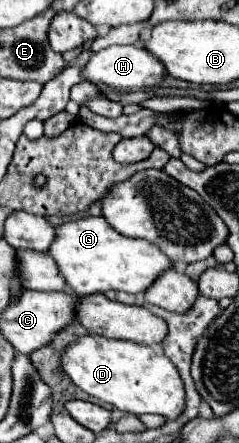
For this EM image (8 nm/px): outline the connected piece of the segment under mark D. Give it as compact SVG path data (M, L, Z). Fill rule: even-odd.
M81 335L61 351L61 369L87 395L111 403L125 413L157 413L175 419L185 407L183 383L175 365L151 345L103 335Z

